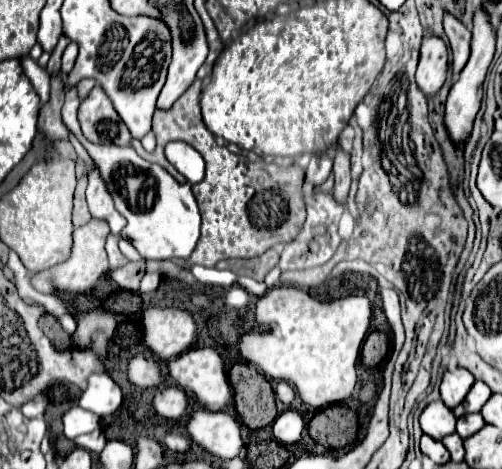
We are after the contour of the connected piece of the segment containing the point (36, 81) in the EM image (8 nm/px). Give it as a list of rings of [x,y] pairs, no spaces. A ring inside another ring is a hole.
[[[30,56],[21,58],[20,62],[24,68],[24,73],[30,78],[36,93],[40,96],[41,103],[47,103],[50,98],[50,74]]]

